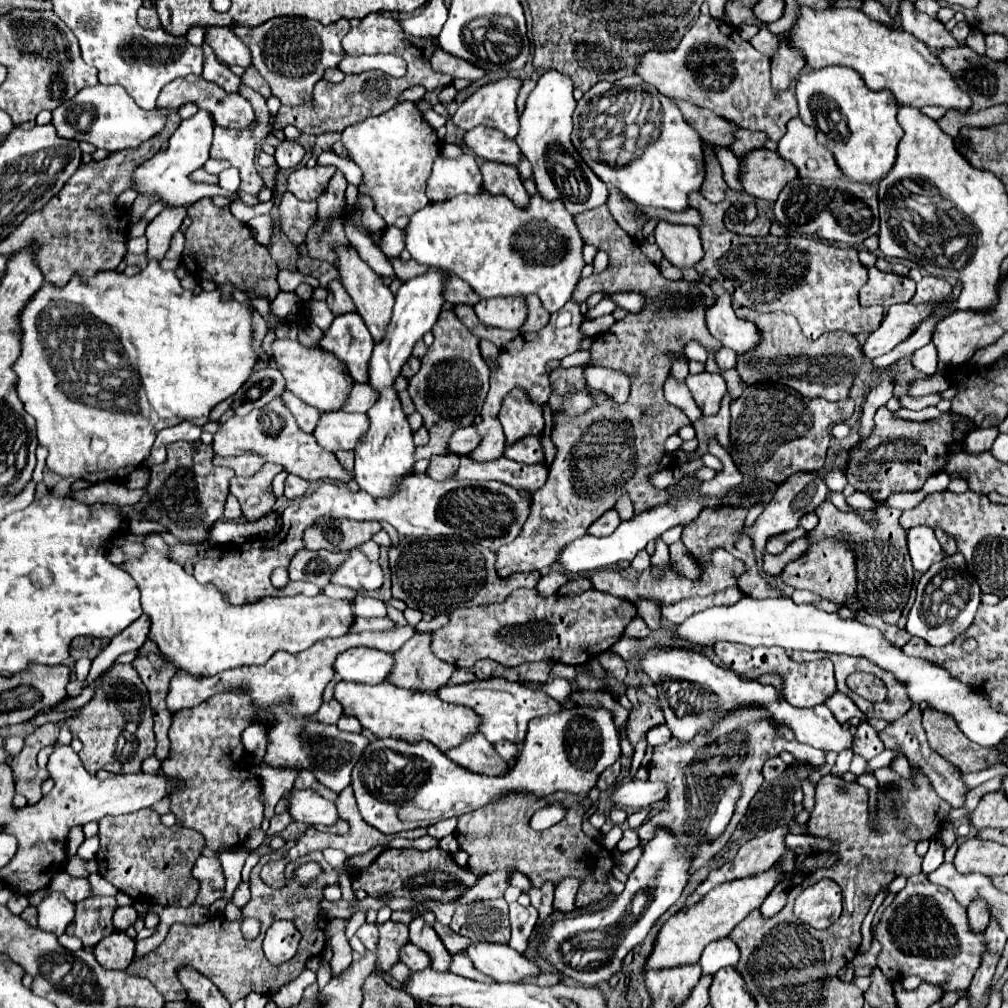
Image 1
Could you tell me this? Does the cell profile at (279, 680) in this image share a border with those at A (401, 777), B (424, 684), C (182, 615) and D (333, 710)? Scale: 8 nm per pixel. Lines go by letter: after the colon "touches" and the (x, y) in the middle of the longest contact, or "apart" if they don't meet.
A: touches (357, 763)
B: touches (403, 643)
C: touches (263, 663)
D: touches (317, 721)

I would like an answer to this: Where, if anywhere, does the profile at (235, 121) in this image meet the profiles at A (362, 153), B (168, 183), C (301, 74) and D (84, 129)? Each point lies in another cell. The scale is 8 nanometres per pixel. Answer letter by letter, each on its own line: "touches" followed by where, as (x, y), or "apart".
A: apart
B: touches (209, 112)
C: apart
D: touches (165, 108)

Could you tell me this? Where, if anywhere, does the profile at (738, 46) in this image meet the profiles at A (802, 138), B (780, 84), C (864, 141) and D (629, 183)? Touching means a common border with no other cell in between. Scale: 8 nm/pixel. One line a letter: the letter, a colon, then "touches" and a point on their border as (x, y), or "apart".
A: touches (785, 128)
B: touches (770, 82)
C: touches (797, 103)
D: touches (664, 95)

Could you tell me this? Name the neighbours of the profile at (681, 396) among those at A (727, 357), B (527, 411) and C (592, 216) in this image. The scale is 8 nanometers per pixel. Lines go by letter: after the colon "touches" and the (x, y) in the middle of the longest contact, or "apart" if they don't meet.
A: apart
B: apart
C: touches (672, 404)

